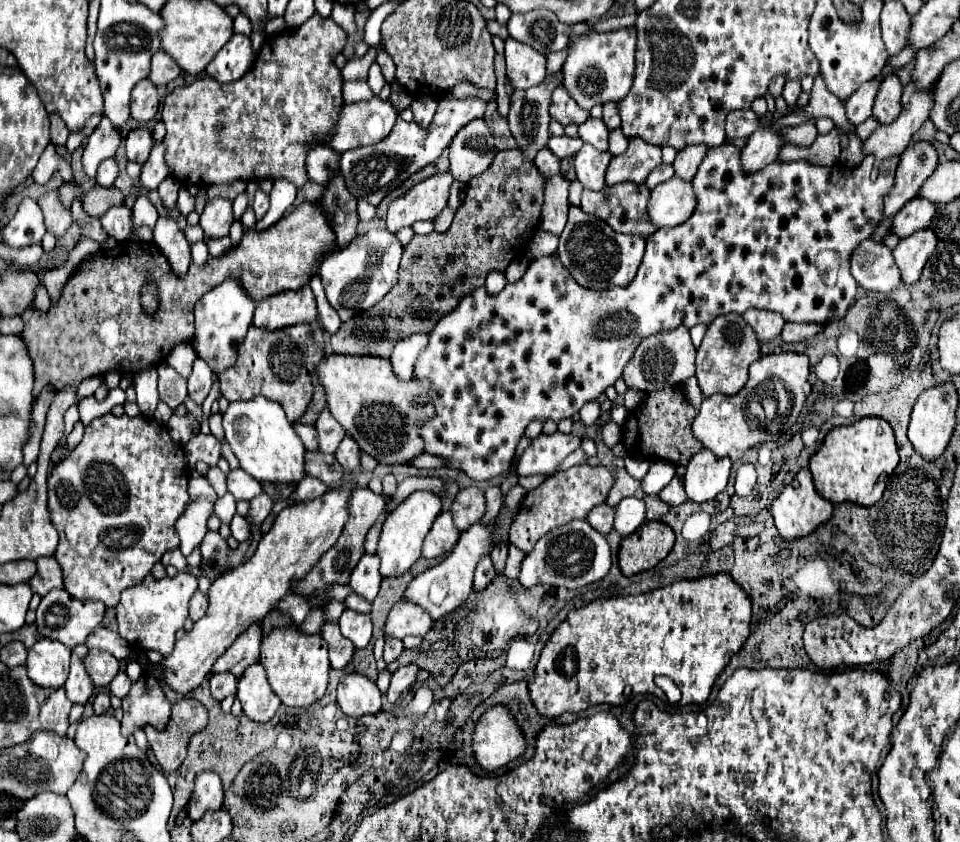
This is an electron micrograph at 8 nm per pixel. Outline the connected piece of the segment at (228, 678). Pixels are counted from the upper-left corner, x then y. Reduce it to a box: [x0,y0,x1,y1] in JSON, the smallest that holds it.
[210,672,238,700]

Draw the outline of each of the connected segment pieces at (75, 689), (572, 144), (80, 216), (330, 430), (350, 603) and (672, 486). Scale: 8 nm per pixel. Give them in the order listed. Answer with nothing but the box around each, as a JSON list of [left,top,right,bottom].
[[64,644,94,704],[548,136,584,158],[72,196,90,224],[314,408,346,454],[345,593,371,613],[658,476,688,506]]

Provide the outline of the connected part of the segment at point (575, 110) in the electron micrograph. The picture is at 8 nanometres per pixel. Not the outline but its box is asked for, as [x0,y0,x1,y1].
[550,88,590,126]

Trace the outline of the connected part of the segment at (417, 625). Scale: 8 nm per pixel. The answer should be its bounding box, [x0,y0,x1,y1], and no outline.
[384,598,432,638]

